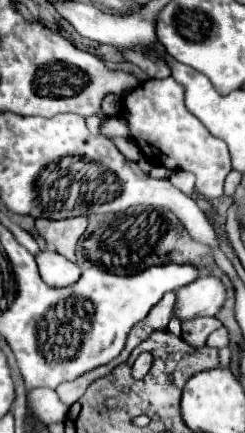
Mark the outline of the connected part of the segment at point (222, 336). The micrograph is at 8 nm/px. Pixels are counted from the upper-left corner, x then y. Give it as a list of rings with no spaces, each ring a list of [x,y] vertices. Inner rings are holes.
[[[226,328],[214,330],[214,332],[210,334],[210,338],[208,338],[206,344],[208,344],[208,346],[214,346],[214,348],[224,348],[224,346],[228,344],[228,332],[226,332]]]

